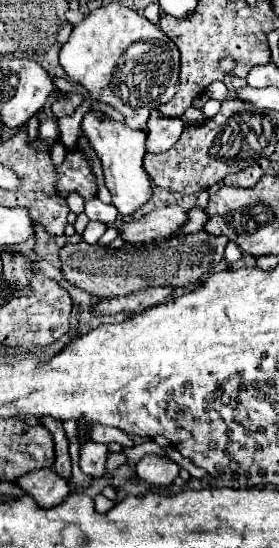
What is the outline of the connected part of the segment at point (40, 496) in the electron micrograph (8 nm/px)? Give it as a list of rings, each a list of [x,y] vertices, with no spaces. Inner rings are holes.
[[[52,468],[28,472],[16,484],[20,484],[26,494],[34,496],[34,500],[46,508],[62,504],[64,498],[70,494],[70,480],[58,476]]]

